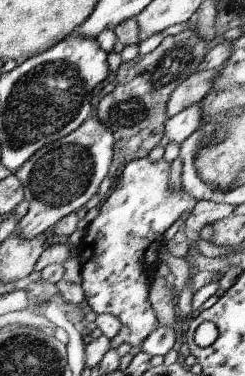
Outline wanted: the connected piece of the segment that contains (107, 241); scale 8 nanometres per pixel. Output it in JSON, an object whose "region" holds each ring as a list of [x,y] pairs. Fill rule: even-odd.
{"region":[[[164,157],[159,160],[135,158],[126,164],[113,193],[98,205],[98,215],[87,224],[83,241],[76,246],[83,280],[83,306],[98,315],[113,314],[121,322],[120,330],[110,339],[112,349],[124,342],[140,346],[160,326],[149,299],[158,250],[164,232],[176,220],[186,220],[197,202],[183,188],[181,191],[170,188],[169,169],[170,163]],[[142,224],[158,224],[160,238],[148,234]]]}

